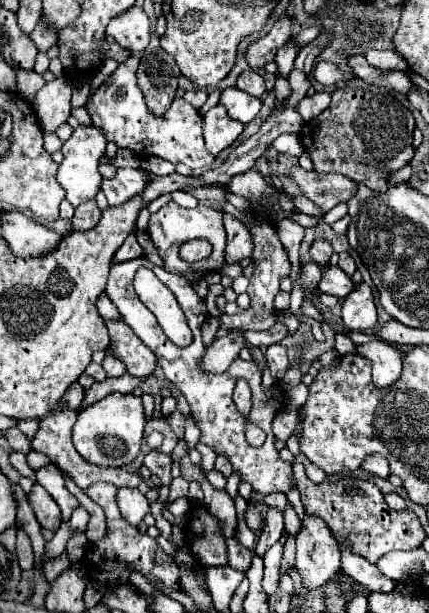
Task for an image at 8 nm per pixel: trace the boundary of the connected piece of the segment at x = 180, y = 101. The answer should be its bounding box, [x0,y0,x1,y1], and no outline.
[85,55,215,169]

